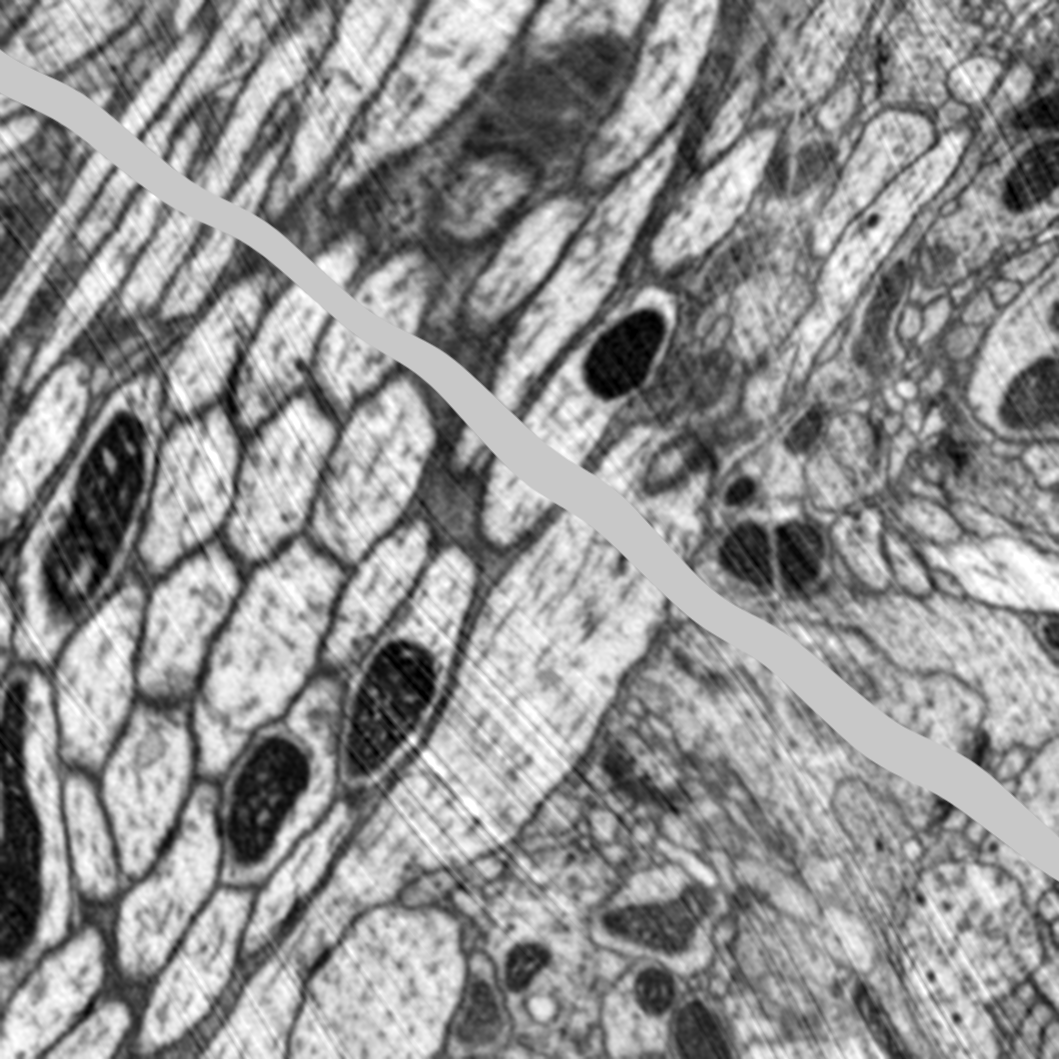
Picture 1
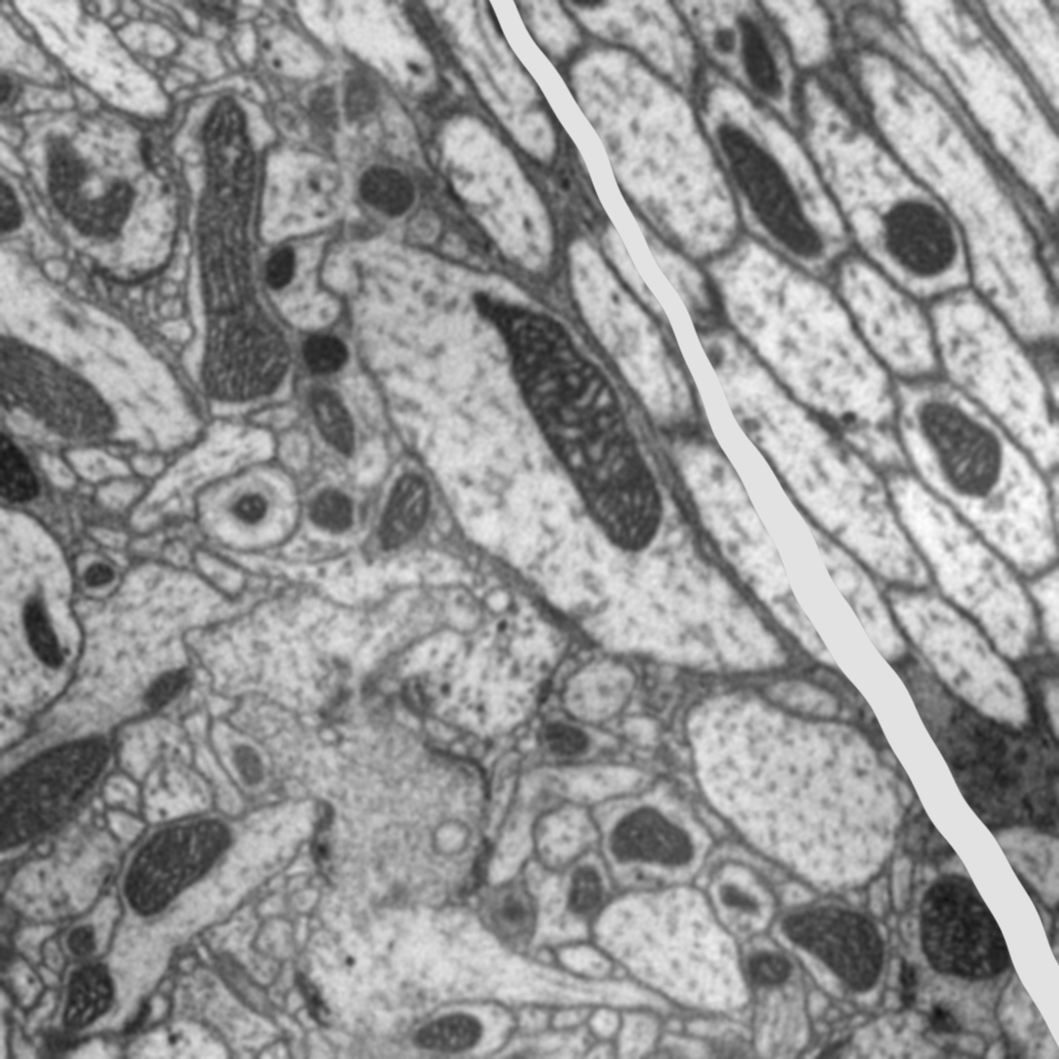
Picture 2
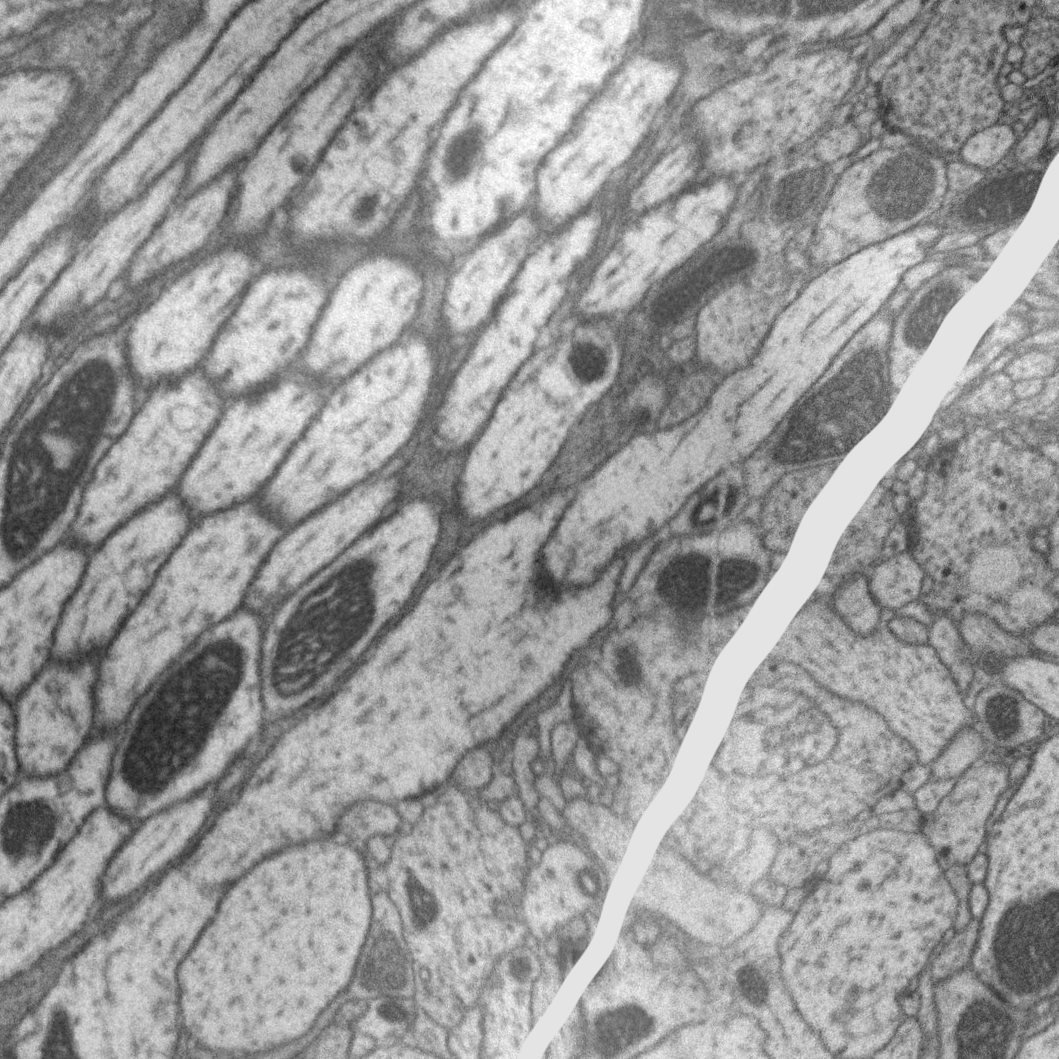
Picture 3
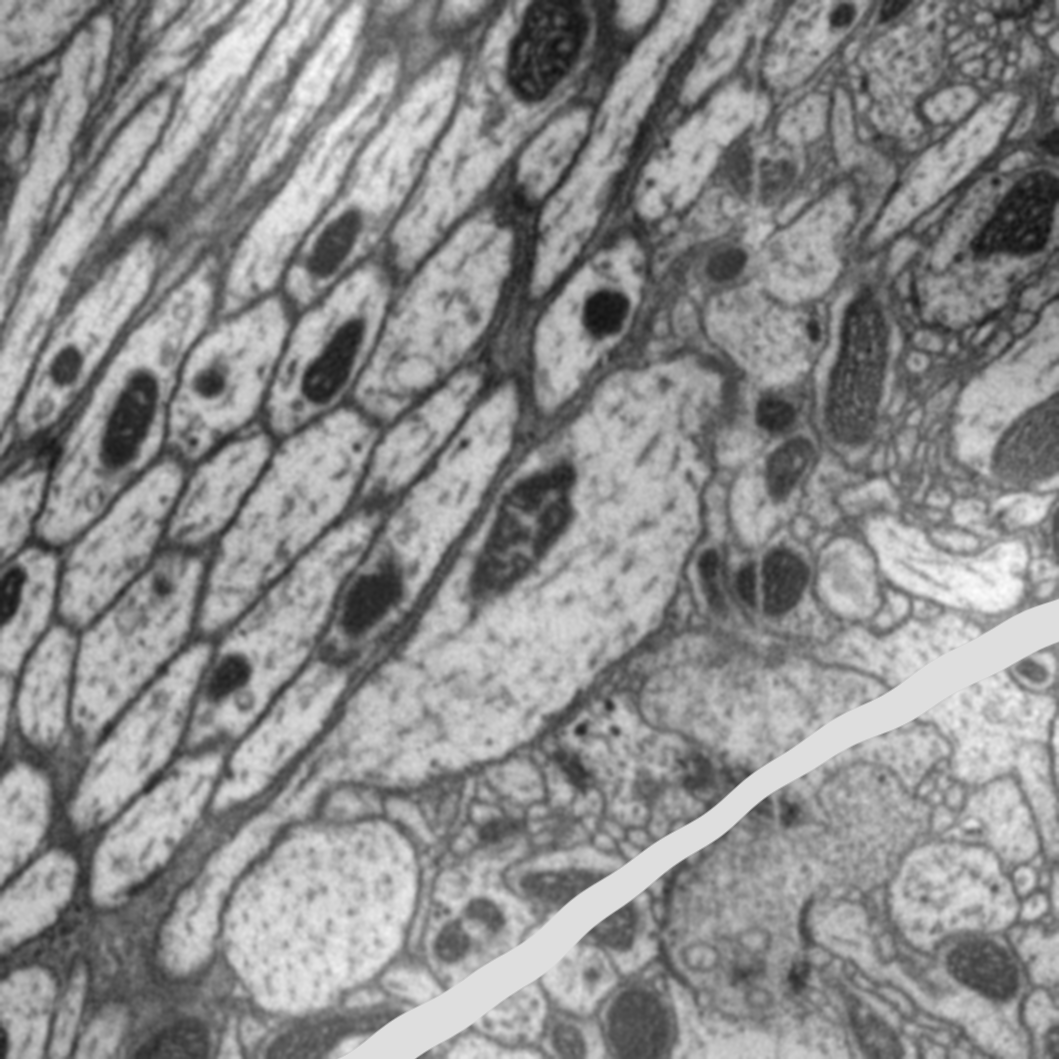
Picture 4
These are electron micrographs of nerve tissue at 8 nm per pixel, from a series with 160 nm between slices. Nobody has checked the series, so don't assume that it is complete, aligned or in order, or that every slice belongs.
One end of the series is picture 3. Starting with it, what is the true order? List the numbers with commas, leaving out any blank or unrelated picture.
3, 1, 4, 2

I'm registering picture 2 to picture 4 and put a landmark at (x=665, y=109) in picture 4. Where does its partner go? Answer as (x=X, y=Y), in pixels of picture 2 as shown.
(x=427, y=22)

